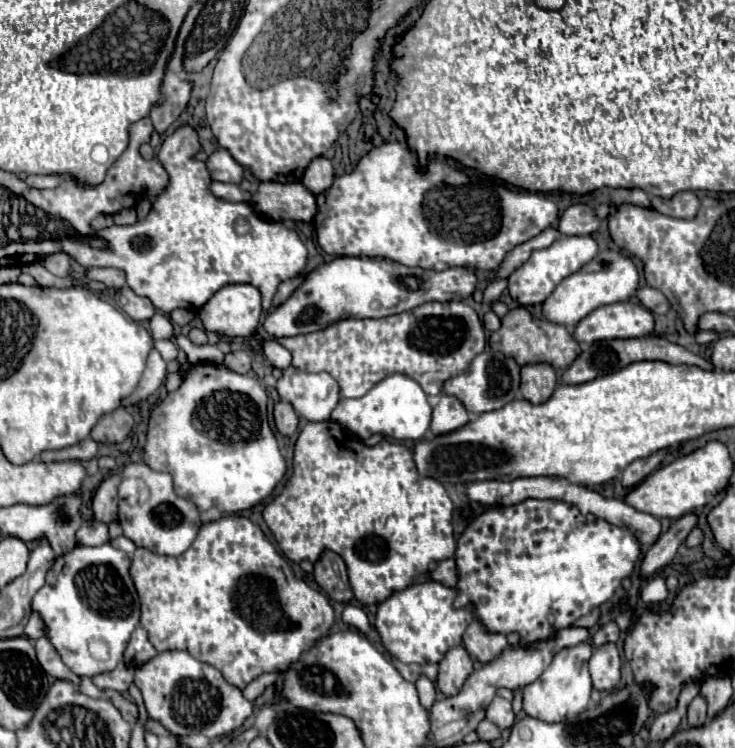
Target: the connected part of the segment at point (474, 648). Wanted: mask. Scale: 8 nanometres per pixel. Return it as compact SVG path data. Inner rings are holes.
M474 620L468 626L468 632L464 632L464 648L468 652L468 656L472 656L472 660L478 660L480 664L488 664L492 660L496 660L506 648L506 636L494 636L484 632L482 624L478 620Z

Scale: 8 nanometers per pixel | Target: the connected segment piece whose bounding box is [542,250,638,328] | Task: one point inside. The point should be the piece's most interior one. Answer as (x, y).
(611, 277)

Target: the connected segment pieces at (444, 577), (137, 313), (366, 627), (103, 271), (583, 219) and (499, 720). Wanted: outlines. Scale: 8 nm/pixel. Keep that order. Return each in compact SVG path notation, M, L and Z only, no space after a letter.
M454 558L442 560L438 562L438 566L434 570L430 570L430 580L440 580L442 584L448 584L448 588L452 588L456 584L456 566L454 566Z
M124 286L124 288L120 290L120 294L126 296L126 300L128 300L128 304L122 306L122 310L124 310L132 320L142 322L142 320L150 320L150 318L154 316L156 310L154 310L154 306L152 306L152 302L150 302L148 298L142 298L142 296L134 294L128 286Z
M346 604L346 608L344 608L344 614L342 614L342 620L344 620L346 624L350 624L350 626L358 628L360 632L364 632L368 638L372 638L372 640L380 642L380 638L378 638L376 630L370 626L370 622L368 622L368 618L366 618L366 614L364 614L364 610L362 610L360 606Z
M90 268L84 282L92 282L98 280L102 284L106 284L108 288L122 288L124 286L124 272L118 268Z
M572 204L566 208L558 220L556 230L564 236L586 236L592 234L598 228L600 220L594 214L594 224L592 224L592 208L586 204Z
M496 696L492 700L492 704L486 708L486 718L496 724L500 730L506 730L506 728L512 728L514 722L516 722L516 714L512 710L512 702L506 700L506 698L500 698Z

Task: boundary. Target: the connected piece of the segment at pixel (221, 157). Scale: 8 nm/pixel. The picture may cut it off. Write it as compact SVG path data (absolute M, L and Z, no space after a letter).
M218 148L214 154L210 154L206 164L208 164L208 172L214 182L240 184L244 170L238 162L234 162L234 158L224 148Z

